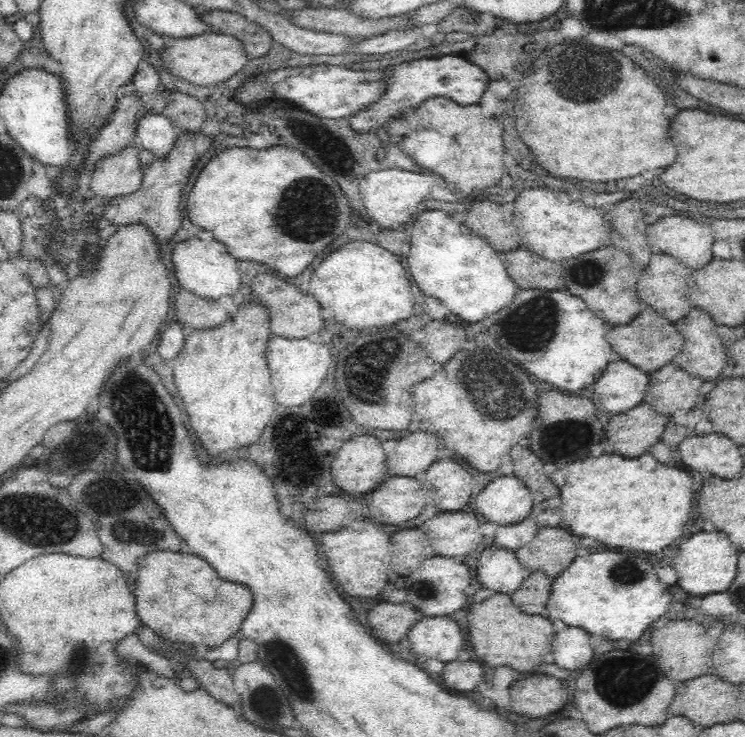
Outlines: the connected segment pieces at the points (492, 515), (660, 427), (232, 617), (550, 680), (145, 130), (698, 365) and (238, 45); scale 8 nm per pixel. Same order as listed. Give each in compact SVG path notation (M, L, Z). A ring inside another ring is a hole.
M503 475L488 482L475 498L474 512L484 515L487 522L495 525L517 524L531 516L532 496L530 489L515 475Z
M642 402L627 412L614 415L606 426L606 438L616 454L636 458L662 440L666 425L656 421L658 413Z
M156 550L142 556L132 591L141 622L168 642L190 646L220 646L240 630L253 594L244 585L224 580L212 565L194 553Z
M531 673L528 678L516 680L510 686L510 708L516 714L526 714L526 716L532 716L532 718L540 718L540 716L546 716L550 712L560 710L566 702L568 702L566 686L560 680L556 680L552 676L546 676L546 674Z
M148 112L137 120L134 136L137 144L150 150L158 159L168 156L177 138L177 131L168 116Z
M694 306L684 318L675 322L675 327L684 339L682 350L675 359L671 360L672 364L678 365L688 372L692 377L699 378L701 381L715 380L723 372L727 365L726 345L722 337L716 331L716 323L710 316L710 313Z
M206 32L202 35L172 39L159 52L167 72L183 78L194 86L210 86L234 76L249 60L243 44L228 34Z

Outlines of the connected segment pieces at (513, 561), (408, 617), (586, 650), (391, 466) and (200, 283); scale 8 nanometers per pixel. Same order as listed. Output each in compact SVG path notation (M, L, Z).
M495 545L480 552L474 567L482 587L509 595L520 588L529 572L520 564L515 551Z
M380 602L369 610L368 622L374 638L384 642L399 642L418 620L410 604Z
M567 625L556 632L551 642L556 664L566 670L578 670L588 664L600 652L591 646L590 635L582 628Z
M406 432L398 442L394 454L388 456L388 470L391 476L419 477L428 466L437 460L438 442L428 432Z
M197 236L177 243L172 250L172 264L180 286L194 294L218 300L220 296L232 296L241 284L238 261L219 240L204 241Z

